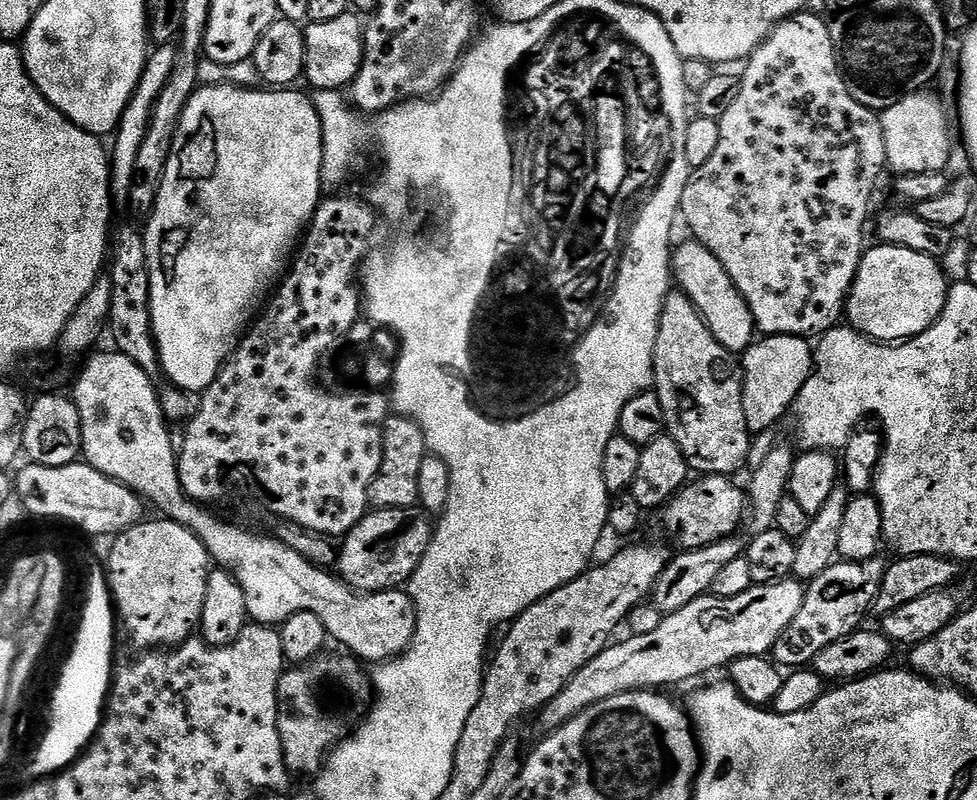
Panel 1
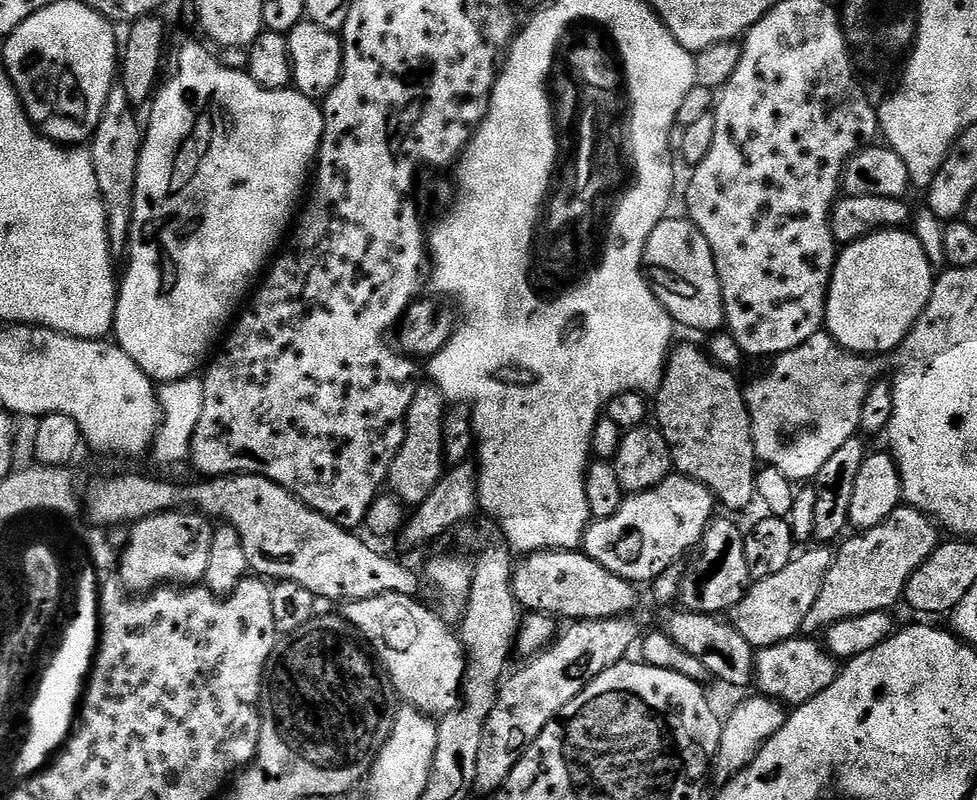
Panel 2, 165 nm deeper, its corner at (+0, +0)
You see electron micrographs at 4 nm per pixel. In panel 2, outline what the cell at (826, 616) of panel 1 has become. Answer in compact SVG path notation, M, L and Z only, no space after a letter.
M907 506L896 508L889 520L877 528L849 535L839 545L840 552L838 548L835 553L818 594L818 602L814 602L814 606L810 606L810 614L806 614L803 631L820 634L846 618L895 609L895 604L901 603L906 582L910 582L910 574L914 574L914 570L918 570L918 566L930 558L941 540L941 529L932 517Z

